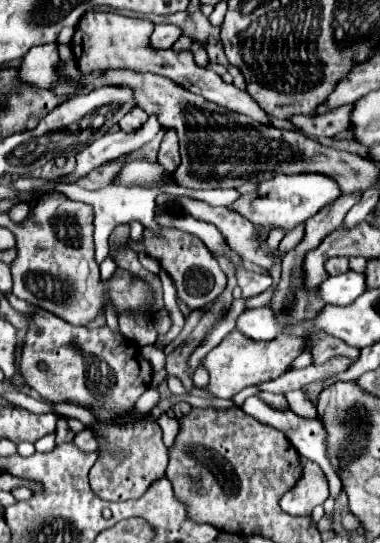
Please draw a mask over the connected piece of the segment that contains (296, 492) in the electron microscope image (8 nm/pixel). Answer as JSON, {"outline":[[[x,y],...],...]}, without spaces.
{"outline":[[[302,458],[302,468],[304,468],[304,474],[300,482],[296,482],[296,486],[280,500],[280,506],[284,508],[284,512],[290,512],[294,516],[310,514],[314,506],[324,504],[324,500],[328,498],[328,480],[324,472],[316,464],[304,458]]]}

